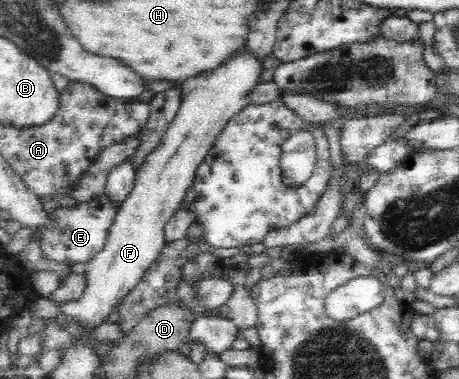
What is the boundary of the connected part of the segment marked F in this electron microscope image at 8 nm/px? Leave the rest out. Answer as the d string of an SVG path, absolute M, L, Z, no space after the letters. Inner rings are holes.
M244 48L216 70L199 74L196 78L190 78L181 85L182 102L174 120L168 125L160 144L137 168L133 189L127 199L121 202L108 230L107 238L104 240L104 246L100 252L88 260L88 267L84 272L86 274L84 294L78 300L68 301L59 308L59 312L62 314L78 320L84 334L89 336L92 328L104 324L108 314L116 312L118 303L140 282L146 269L156 260L158 253L166 243L164 235L166 223L172 214L180 208L186 192L194 184L194 174L196 174L200 162L210 152L214 140L218 138L218 134L222 132L226 122L248 105L246 99L248 99L248 94L259 84L261 71L261 62L256 57L249 56Z

